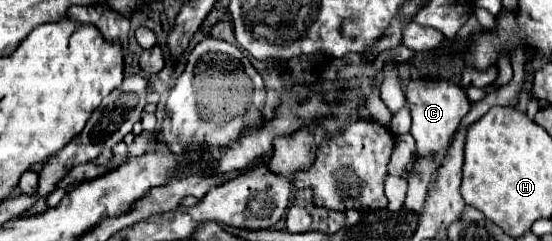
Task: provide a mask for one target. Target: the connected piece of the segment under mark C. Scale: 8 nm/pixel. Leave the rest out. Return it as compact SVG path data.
M411 65L411 75L413 79L407 83L405 97L411 107L411 117L413 117L411 135L417 141L417 157L423 159L429 155L445 153L453 143L461 119L471 109L471 103L459 85L453 85L449 81L427 81L417 73L415 65Z

